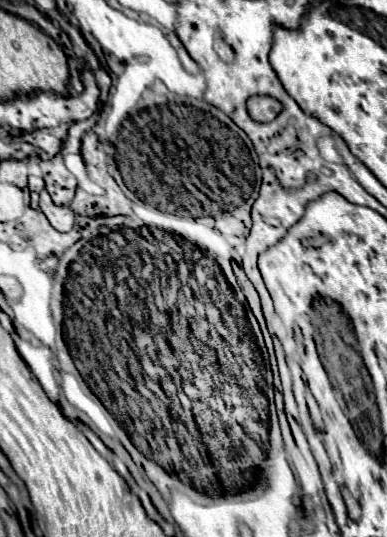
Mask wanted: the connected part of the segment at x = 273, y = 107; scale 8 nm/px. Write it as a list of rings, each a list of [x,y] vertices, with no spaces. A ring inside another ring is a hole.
[[[253,96],[247,102],[249,114],[257,122],[271,122],[283,110],[283,104],[271,96]]]

